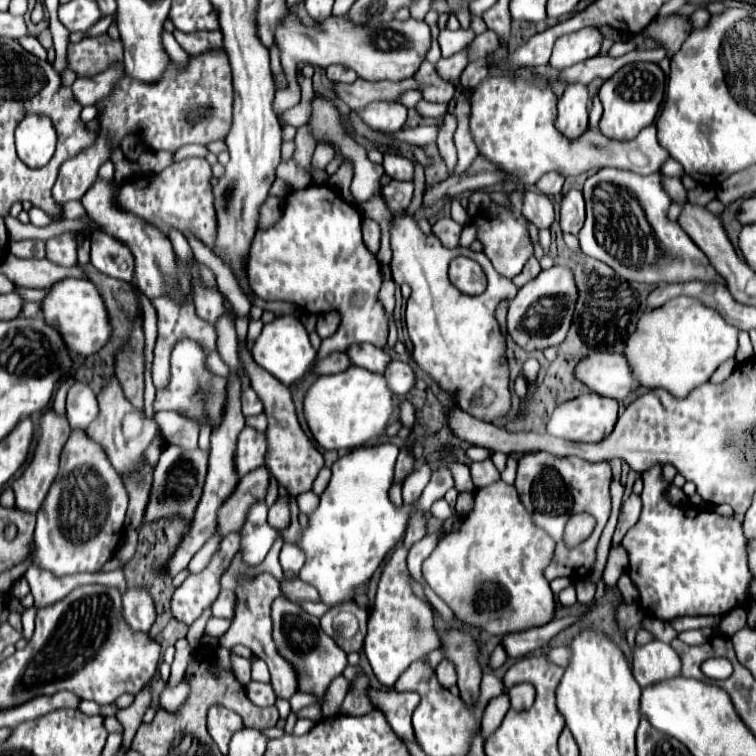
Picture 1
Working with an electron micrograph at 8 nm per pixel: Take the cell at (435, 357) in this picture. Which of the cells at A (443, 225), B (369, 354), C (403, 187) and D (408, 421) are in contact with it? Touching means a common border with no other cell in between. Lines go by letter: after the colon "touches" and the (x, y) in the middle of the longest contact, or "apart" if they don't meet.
A: touches (441, 242)
B: apart
C: touches (396, 209)
D: apart

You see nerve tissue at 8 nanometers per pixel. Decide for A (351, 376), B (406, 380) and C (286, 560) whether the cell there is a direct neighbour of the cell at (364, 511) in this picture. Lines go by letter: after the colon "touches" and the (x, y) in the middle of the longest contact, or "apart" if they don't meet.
A: touches (355, 447)
B: apart
C: touches (304, 557)

